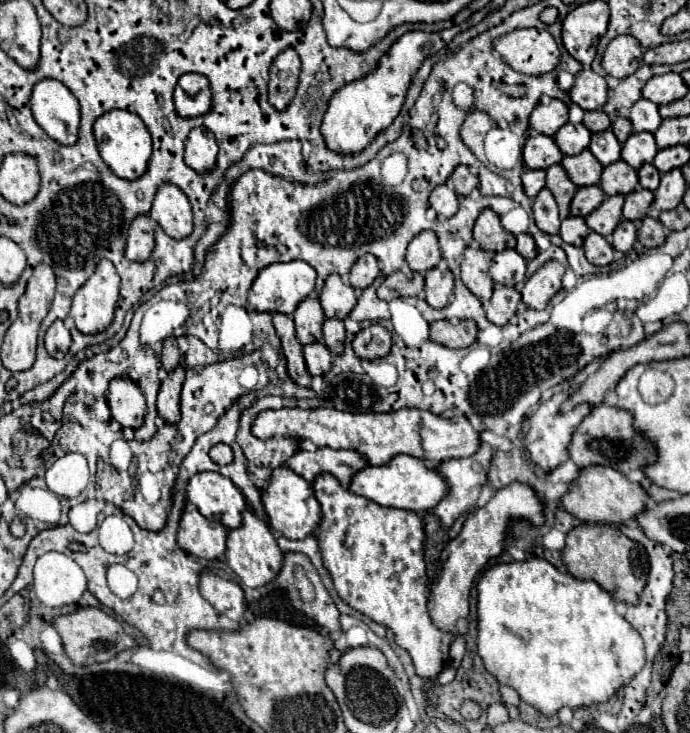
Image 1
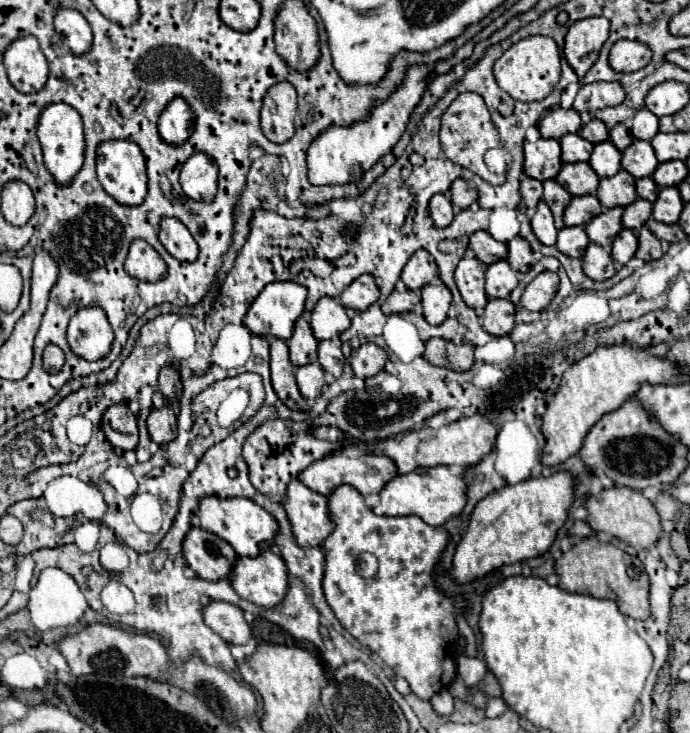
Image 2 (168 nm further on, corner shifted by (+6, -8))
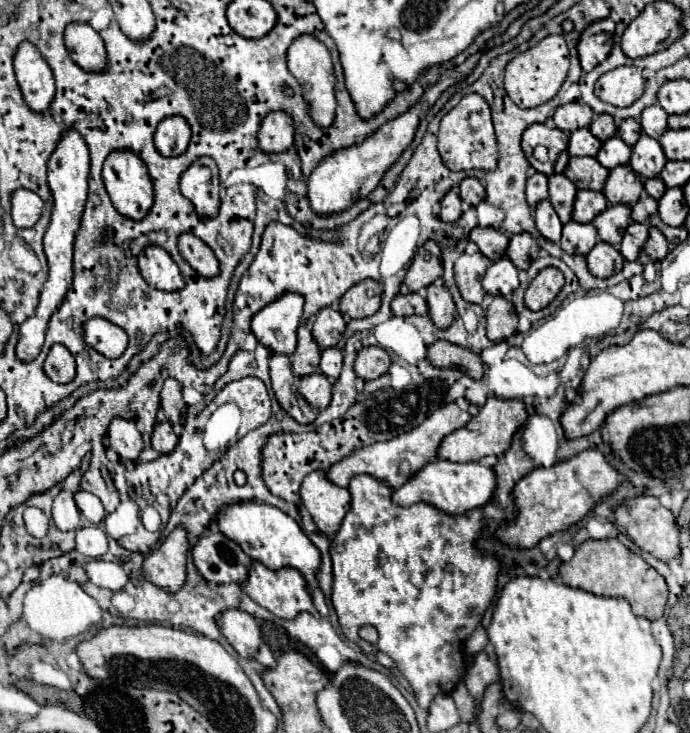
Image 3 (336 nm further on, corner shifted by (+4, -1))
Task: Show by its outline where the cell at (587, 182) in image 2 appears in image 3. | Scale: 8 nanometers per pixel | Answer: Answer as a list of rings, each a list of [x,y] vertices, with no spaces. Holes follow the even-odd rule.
[[[571,157],[563,173],[567,179],[575,183],[577,189],[593,189],[593,191],[601,191],[609,175],[609,171],[595,157]]]

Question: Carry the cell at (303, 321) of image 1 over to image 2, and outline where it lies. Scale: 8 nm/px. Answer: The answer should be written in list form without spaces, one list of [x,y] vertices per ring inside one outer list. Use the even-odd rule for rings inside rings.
[[[303,318],[295,322],[295,330],[293,336],[287,340],[287,348],[293,366],[305,366],[317,362],[317,340],[311,332],[311,326]]]

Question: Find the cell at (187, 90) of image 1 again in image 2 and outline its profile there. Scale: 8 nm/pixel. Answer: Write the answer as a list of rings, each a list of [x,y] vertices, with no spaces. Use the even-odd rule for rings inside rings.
[[[175,98],[159,118],[157,130],[167,144],[185,144],[193,134],[195,116],[183,98]]]

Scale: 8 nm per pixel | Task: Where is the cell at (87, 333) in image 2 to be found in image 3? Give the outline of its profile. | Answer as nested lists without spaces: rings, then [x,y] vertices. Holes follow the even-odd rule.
[[[93,317],[83,323],[83,339],[97,353],[115,359],[127,347],[127,333],[103,317]]]

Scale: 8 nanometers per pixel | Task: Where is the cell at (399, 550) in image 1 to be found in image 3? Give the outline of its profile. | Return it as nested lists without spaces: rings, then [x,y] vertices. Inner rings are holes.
[[[357,475],[357,477],[353,477],[347,489],[351,493],[351,505],[349,505],[349,511],[347,511],[347,515],[345,515],[337,535],[333,537],[331,547],[329,547],[331,561],[333,561],[333,593],[331,593],[331,601],[333,601],[333,607],[337,611],[341,631],[345,633],[347,639],[355,641],[365,653],[383,651],[385,655],[389,655],[397,663],[397,669],[405,675],[405,679],[413,687],[419,707],[423,707],[427,711],[429,703],[433,701],[433,697],[437,693],[441,693],[441,691],[443,693],[451,693],[455,689],[455,685],[463,679],[463,675],[465,675],[463,639],[467,635],[471,635],[475,631],[475,627],[481,623],[481,619],[483,619],[483,615],[485,615],[485,611],[487,611],[487,607],[489,607],[489,603],[491,603],[491,599],[495,595],[499,561],[493,555],[485,557],[477,549],[473,549],[473,541],[481,533],[481,527],[483,527],[483,511],[481,509],[471,509],[465,515],[447,515],[447,513],[443,513],[443,511],[439,511],[439,509],[435,509],[431,505],[425,505],[425,503],[411,505],[411,507],[401,507],[401,505],[395,505],[391,501],[391,489],[381,485],[379,481],[375,481],[371,475]],[[361,625],[373,625],[379,631],[379,641],[375,645],[371,645],[371,643],[367,643],[367,641],[363,641],[359,637],[359,627]]]

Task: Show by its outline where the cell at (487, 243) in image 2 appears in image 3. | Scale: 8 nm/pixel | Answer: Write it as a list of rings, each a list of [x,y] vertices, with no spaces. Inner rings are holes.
[[[475,227],[475,229],[471,231],[469,239],[471,239],[471,241],[479,247],[479,251],[481,251],[487,259],[491,259],[491,261],[501,259],[501,257],[505,255],[507,245],[509,245],[509,239],[507,239],[501,231],[493,229],[493,227]]]

